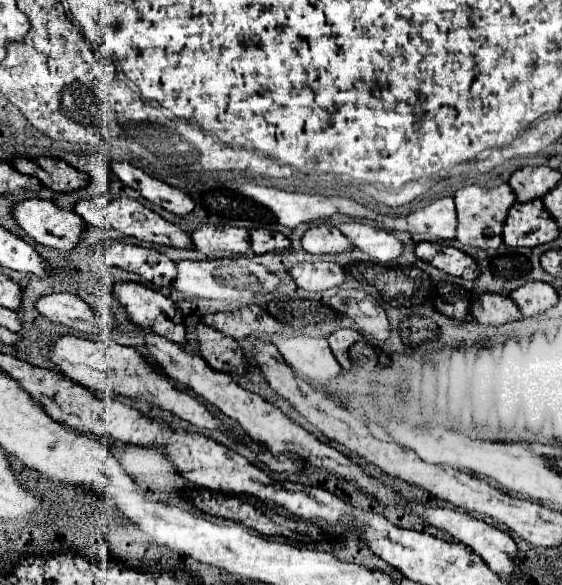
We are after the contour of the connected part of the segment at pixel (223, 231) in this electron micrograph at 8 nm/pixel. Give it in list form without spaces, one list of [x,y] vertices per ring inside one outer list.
[[[202,224],[190,232],[190,240],[196,250],[200,250],[204,256],[210,256],[216,250],[232,252],[232,254],[246,254],[250,250],[248,246],[248,230],[234,228],[234,226],[212,226]]]

